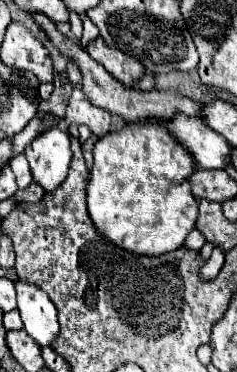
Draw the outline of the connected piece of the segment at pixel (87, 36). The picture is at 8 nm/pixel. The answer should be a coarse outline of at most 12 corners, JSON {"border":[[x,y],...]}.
{"border":[[88,17],[83,20],[80,40],[86,48],[89,42],[99,36],[98,28]]}

